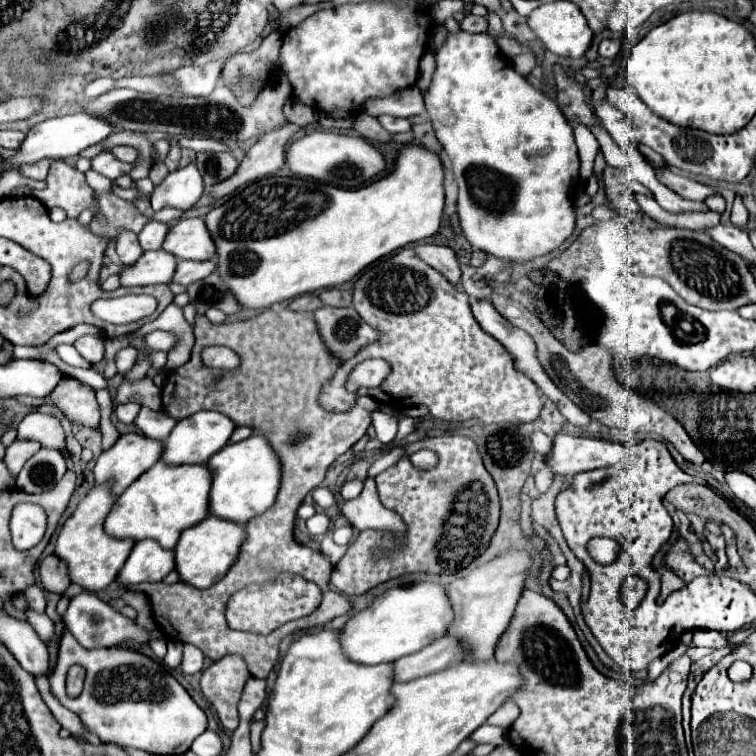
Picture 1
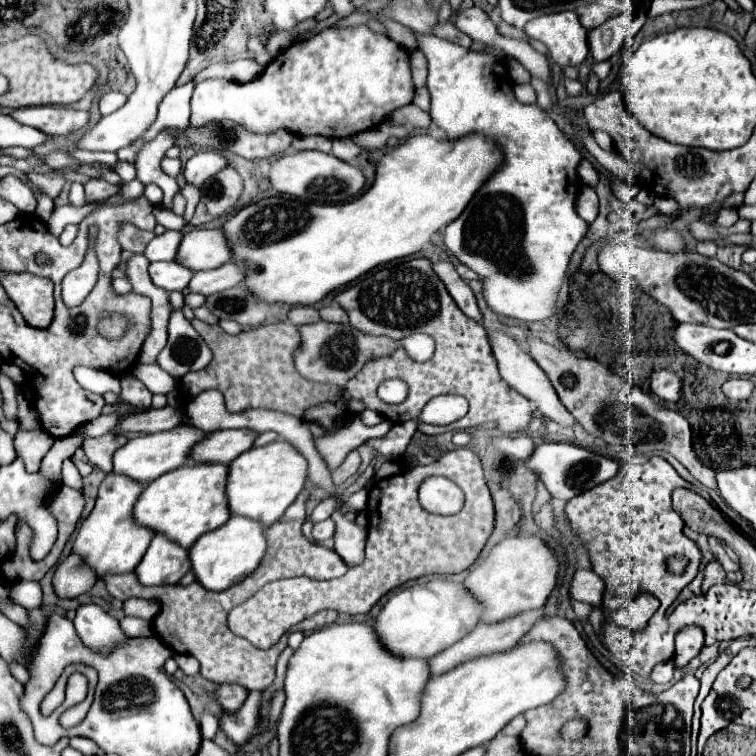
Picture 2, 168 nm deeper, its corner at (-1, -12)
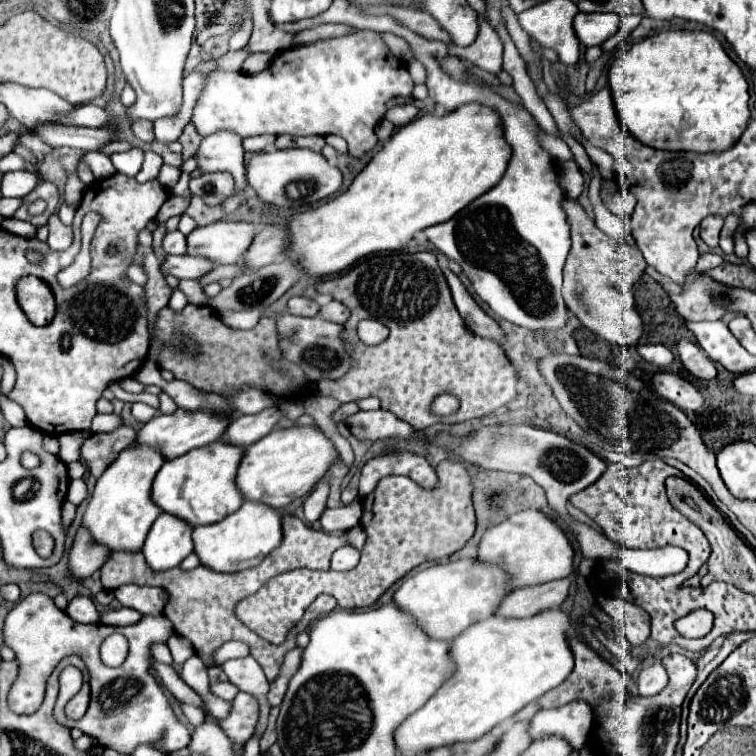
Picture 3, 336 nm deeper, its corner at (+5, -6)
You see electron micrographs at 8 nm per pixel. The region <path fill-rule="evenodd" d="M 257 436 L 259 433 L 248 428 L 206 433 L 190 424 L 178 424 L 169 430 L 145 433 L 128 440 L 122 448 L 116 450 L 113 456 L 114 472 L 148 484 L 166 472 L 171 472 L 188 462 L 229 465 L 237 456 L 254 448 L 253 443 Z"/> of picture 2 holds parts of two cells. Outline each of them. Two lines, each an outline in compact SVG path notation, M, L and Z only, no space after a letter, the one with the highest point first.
M184 423L169 430L139 435L137 438L128 440L122 448L116 450L113 456L114 472L124 474L137 482L151 483L166 472L171 472L171 470L191 462L192 447L204 437L207 437L206 432Z
M248 428L207 433L207 437L192 447L191 462L229 465L237 456L254 448L257 436L259 433Z

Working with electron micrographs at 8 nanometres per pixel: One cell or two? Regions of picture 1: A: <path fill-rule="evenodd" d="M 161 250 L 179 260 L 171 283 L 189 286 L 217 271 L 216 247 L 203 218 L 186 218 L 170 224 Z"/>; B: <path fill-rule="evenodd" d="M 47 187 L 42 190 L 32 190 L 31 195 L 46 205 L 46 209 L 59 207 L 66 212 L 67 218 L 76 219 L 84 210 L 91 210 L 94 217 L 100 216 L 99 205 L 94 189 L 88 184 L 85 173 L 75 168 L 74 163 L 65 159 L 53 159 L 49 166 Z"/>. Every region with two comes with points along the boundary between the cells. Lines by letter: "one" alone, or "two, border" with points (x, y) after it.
A: two, border (214, 258), (196, 260), (179, 260)
B: one

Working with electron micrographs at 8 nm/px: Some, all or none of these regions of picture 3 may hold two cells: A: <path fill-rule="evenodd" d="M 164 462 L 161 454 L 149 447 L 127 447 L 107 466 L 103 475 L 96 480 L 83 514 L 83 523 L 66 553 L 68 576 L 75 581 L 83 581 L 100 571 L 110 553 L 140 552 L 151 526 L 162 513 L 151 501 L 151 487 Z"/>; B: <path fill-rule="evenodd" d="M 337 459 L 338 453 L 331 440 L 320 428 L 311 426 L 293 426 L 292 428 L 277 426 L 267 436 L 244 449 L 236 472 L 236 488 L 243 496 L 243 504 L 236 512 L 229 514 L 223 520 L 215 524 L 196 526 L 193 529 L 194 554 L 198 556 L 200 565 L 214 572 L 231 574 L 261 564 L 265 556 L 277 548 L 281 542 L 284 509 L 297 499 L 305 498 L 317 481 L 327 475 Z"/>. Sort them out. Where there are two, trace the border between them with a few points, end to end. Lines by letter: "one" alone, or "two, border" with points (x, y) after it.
A: two, border (81, 527), (86, 529), (94, 541), (99, 542), (110, 552)
B: two, border (244, 500), (259, 501), (281, 512)

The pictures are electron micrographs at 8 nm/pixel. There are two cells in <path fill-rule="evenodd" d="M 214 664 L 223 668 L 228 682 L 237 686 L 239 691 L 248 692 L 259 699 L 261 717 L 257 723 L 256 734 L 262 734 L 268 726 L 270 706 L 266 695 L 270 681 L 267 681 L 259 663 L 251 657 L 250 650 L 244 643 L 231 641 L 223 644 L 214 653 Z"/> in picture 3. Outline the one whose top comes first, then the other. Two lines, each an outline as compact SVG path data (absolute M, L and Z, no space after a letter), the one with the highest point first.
M231 641L223 644L220 650L214 653L214 664L221 666L226 660L250 655L250 650L244 643Z
M248 655L226 660L220 667L227 675L228 682L237 686L239 691L253 694L259 699L261 717L259 717L257 723L256 734L262 734L268 726L270 706L268 700L266 700L266 695L268 694L270 681L267 681L261 666L251 655Z

